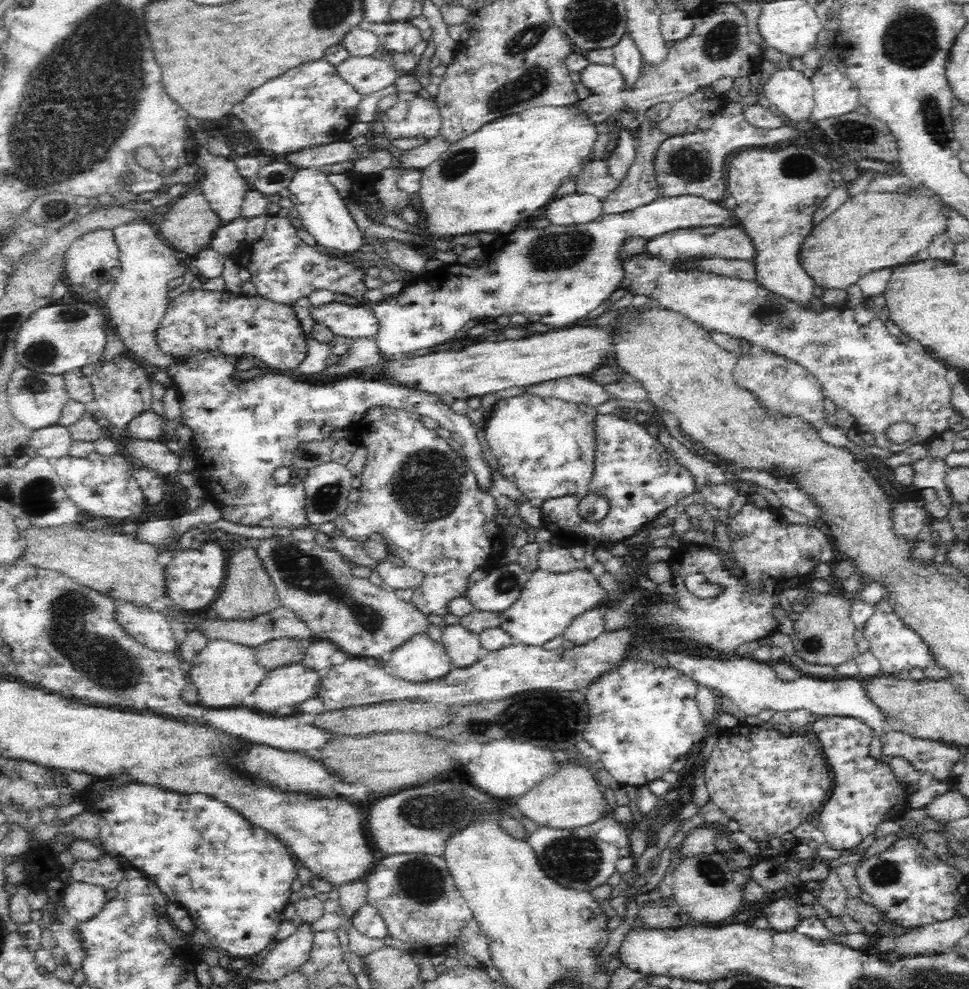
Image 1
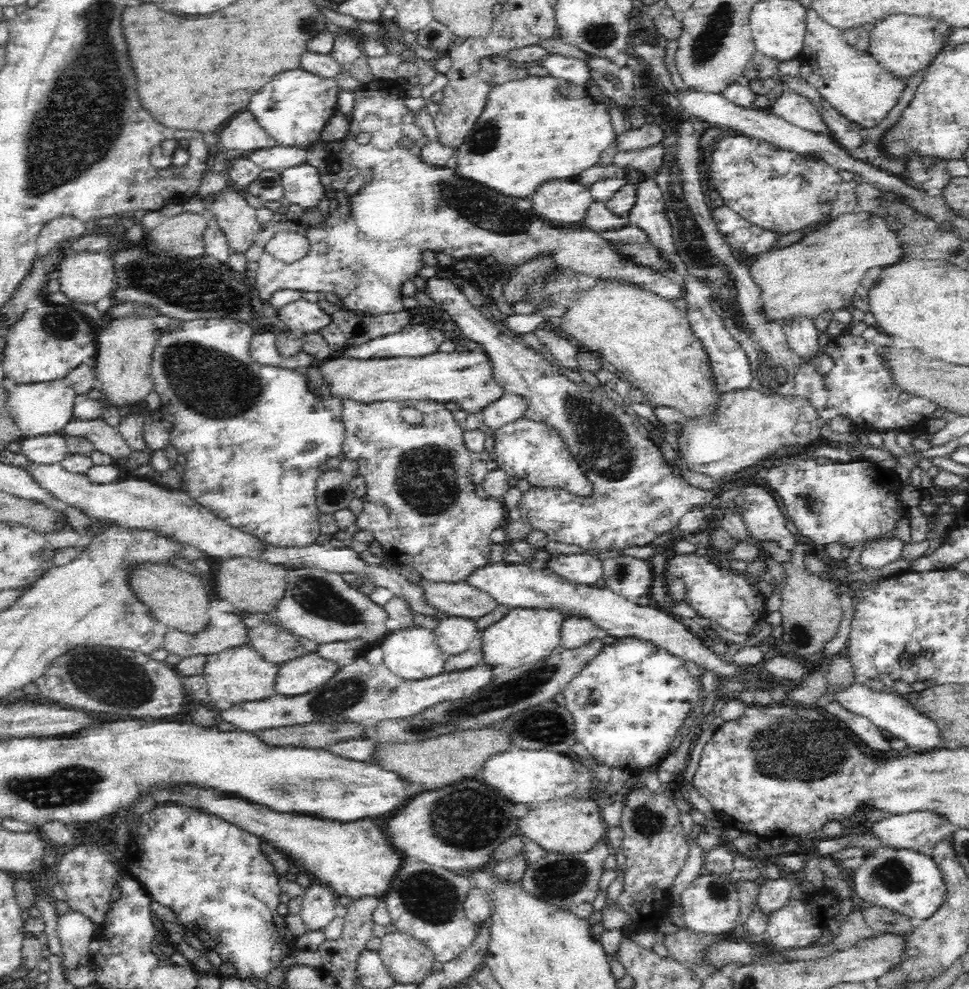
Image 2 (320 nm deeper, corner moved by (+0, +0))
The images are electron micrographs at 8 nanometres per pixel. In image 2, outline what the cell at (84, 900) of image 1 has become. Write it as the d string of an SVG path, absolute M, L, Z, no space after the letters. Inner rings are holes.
M70 909L57 917L57 933L65 953L60 966L64 970L80 965L84 956L91 955L89 944L97 935L94 933L94 921L80 911Z

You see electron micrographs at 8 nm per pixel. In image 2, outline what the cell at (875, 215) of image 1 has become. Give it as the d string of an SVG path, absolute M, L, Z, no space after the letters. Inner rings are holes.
M846 212L828 222L826 226L820 226L818 230L804 235L799 241L761 254L753 258L751 276L754 277L760 289L762 289L762 301L764 301L764 313L772 317L774 321L782 324L792 317L817 318L824 312L834 312L846 308L852 304L854 292L860 285L862 276L867 274L866 270L875 267L890 267L904 258L904 246L898 238L898 230L894 230L889 220L883 216L876 216L871 212Z

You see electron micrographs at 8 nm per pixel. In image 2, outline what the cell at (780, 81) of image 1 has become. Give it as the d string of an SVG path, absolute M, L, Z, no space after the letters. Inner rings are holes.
M792 87L784 88L773 100L768 111L804 130L811 130L823 135L830 134L820 111L816 109L812 101Z

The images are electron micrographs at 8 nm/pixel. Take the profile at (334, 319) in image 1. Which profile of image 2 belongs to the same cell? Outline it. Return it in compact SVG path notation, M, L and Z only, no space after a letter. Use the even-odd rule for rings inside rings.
M300 297L277 310L281 324L285 324L295 333L319 332L332 324L332 314L320 308L318 303L309 302Z

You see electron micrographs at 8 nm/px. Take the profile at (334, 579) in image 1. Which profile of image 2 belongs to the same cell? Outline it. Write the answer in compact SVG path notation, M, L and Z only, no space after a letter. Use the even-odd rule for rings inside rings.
M287 567L285 593L276 607L278 622L294 636L318 644L363 640L365 644L382 642L394 628L386 608L375 604L360 589L342 578L342 573L320 567Z

